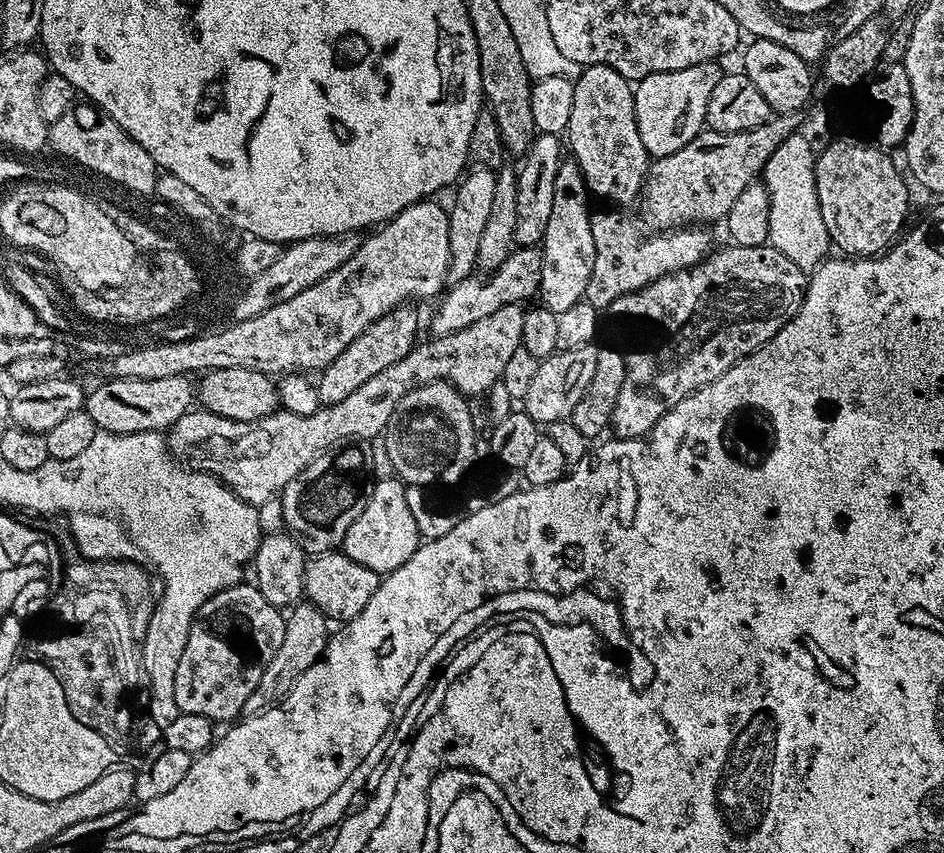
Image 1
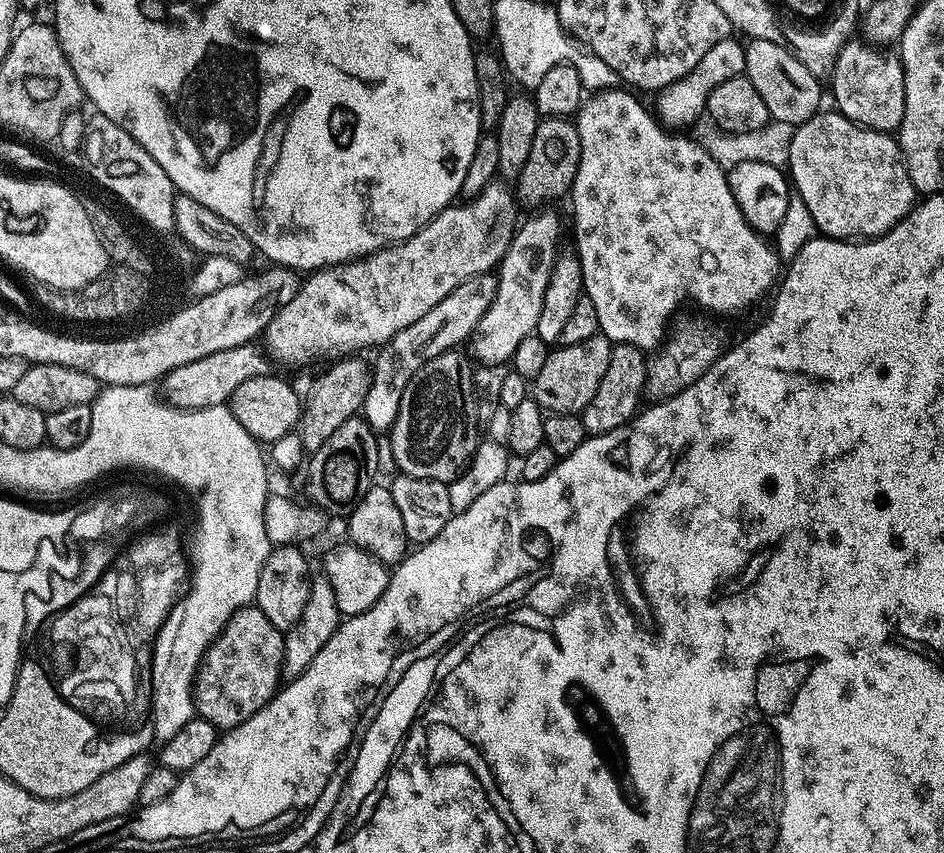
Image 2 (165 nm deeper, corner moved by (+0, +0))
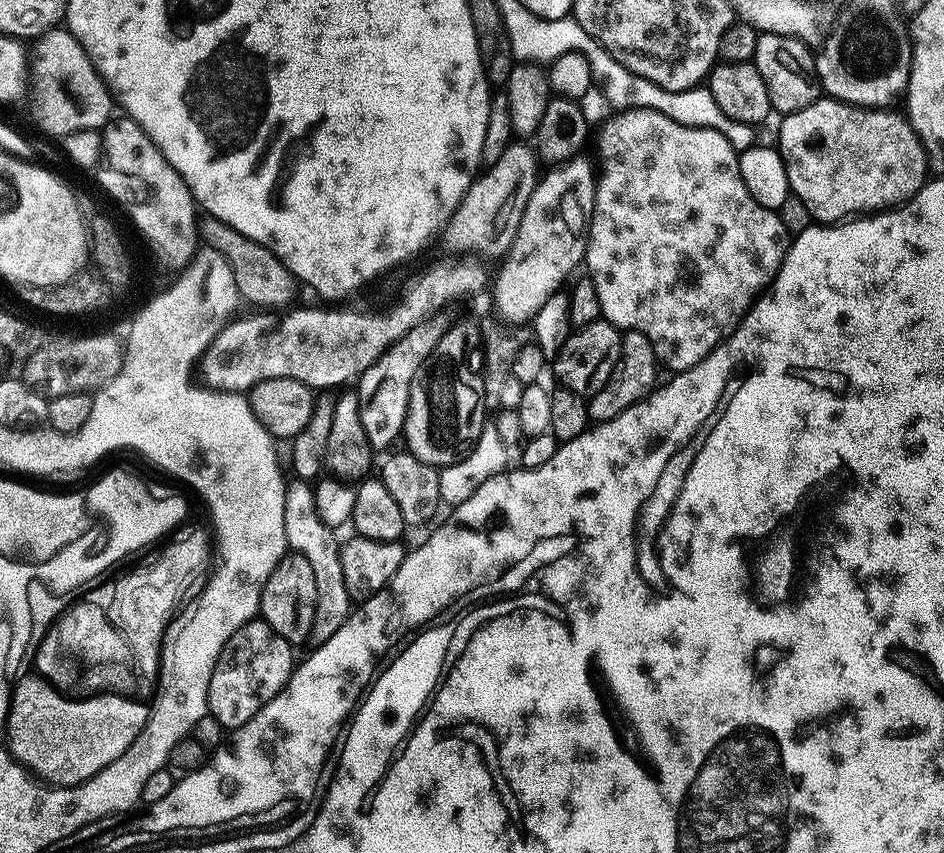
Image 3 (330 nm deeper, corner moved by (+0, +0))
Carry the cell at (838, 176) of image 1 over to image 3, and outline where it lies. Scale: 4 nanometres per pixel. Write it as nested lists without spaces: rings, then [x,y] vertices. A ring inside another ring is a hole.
[[[818,98],[810,106],[789,112],[780,124],[778,151],[784,160],[791,195],[804,203],[813,221],[824,226],[847,221],[857,214],[872,214],[895,205],[900,196],[900,176],[888,168],[920,168],[926,164],[924,145],[903,115],[884,106],[846,104]]]

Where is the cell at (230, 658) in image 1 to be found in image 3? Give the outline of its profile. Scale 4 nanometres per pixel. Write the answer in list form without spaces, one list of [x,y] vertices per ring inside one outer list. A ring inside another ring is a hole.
[[[263,619],[251,620],[239,628],[234,638],[230,638],[230,642],[226,642],[220,651],[214,666],[208,691],[208,715],[213,716],[224,730],[235,730],[250,722],[250,718],[254,718],[254,714],[258,714],[258,710],[262,710],[270,698],[278,695],[292,677],[292,652],[293,645],[277,635]]]

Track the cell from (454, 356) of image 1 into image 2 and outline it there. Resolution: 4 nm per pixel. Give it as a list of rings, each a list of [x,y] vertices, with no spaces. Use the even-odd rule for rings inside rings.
[[[544,214],[533,215],[536,216],[533,220],[526,221],[517,230],[512,244],[507,245],[507,252],[498,265],[496,297],[482,314],[470,337],[473,361],[476,359],[480,364],[507,365],[514,350],[518,350],[518,342],[536,331],[536,323],[542,314],[542,298],[552,273],[552,263],[558,255],[556,238],[560,234],[558,217],[540,215]]]

